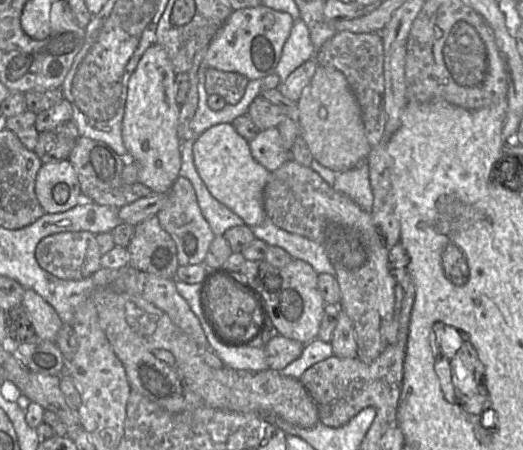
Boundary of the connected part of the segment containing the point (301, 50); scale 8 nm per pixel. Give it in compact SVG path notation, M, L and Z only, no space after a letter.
M298 18L284 43L275 74L282 83L297 67L310 59L315 59L315 50L305 22Z

